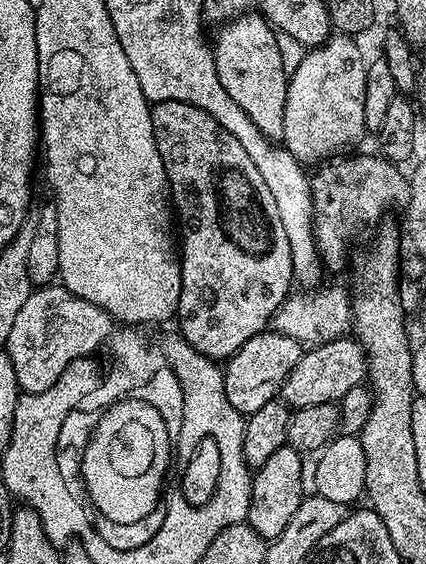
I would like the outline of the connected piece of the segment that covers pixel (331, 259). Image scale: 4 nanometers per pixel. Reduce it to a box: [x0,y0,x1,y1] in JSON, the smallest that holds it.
[311,153,410,271]

